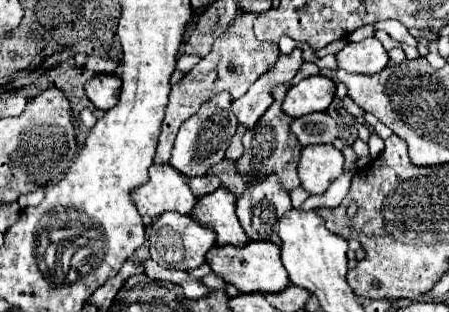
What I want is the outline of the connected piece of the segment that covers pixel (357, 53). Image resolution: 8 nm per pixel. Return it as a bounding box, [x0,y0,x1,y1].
[336,38,388,74]

